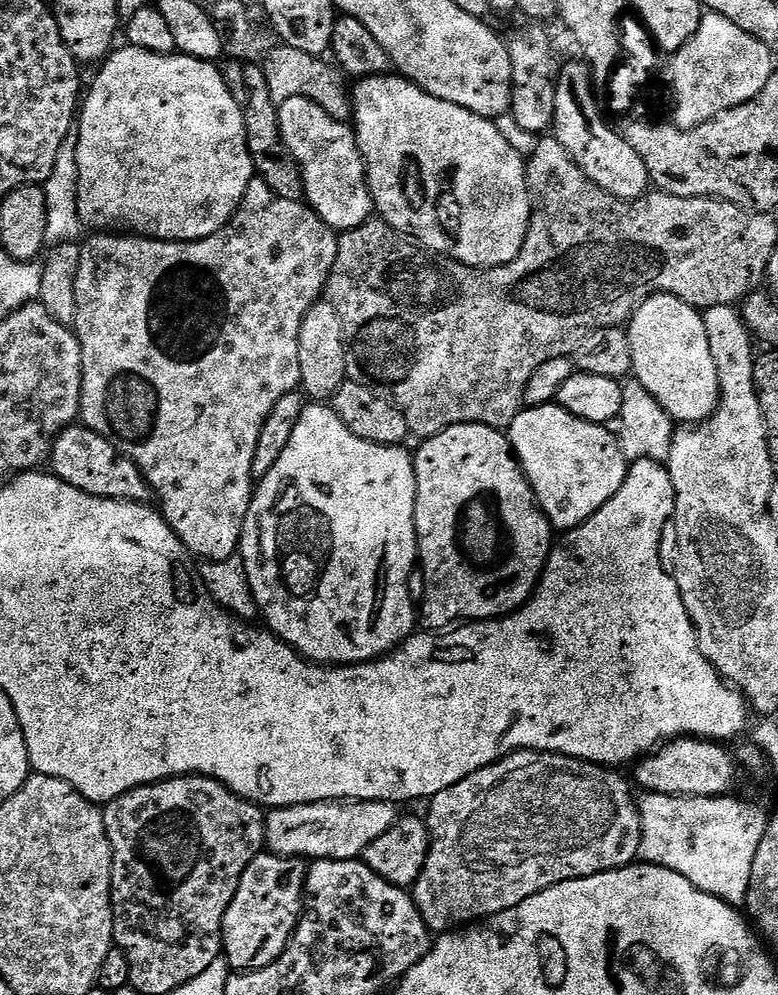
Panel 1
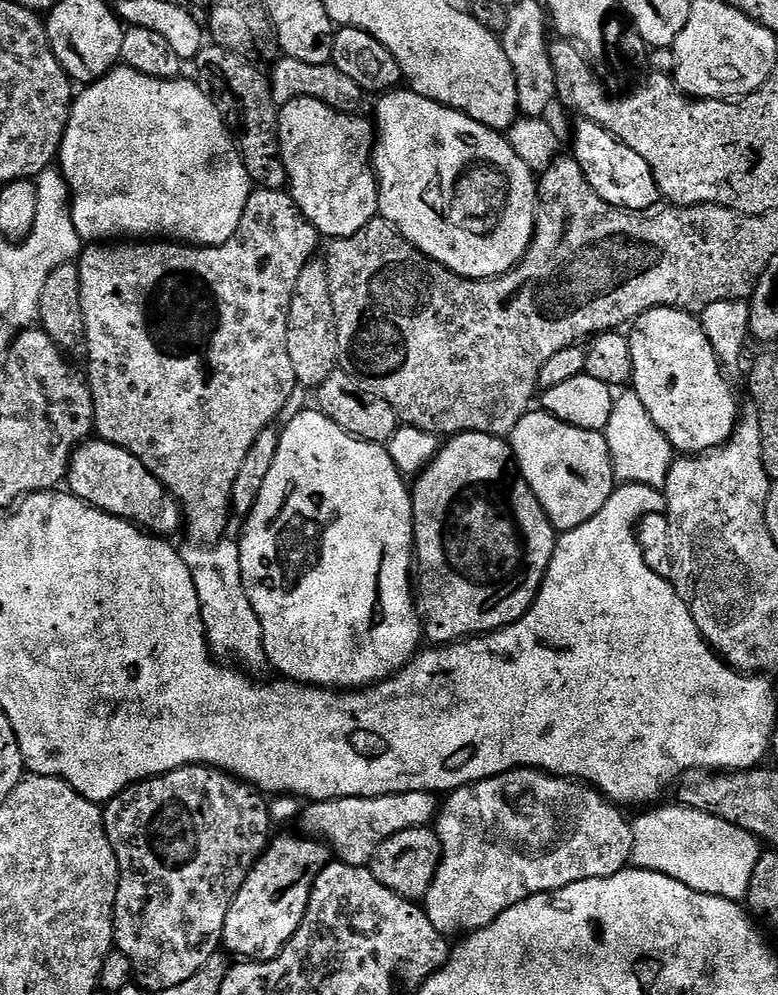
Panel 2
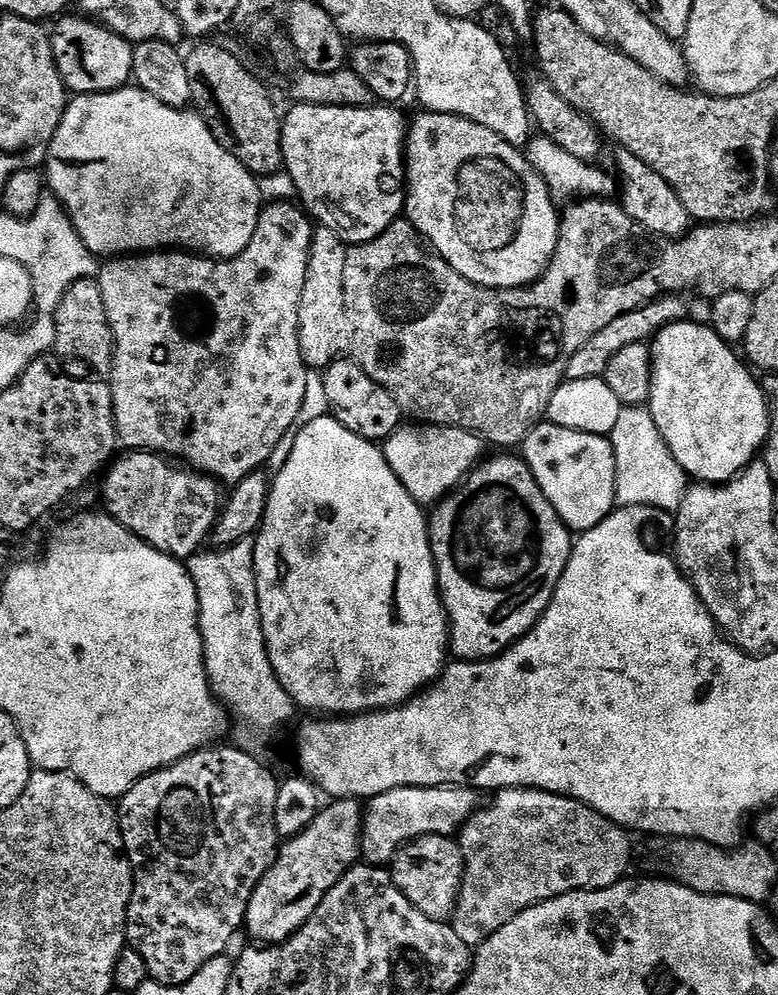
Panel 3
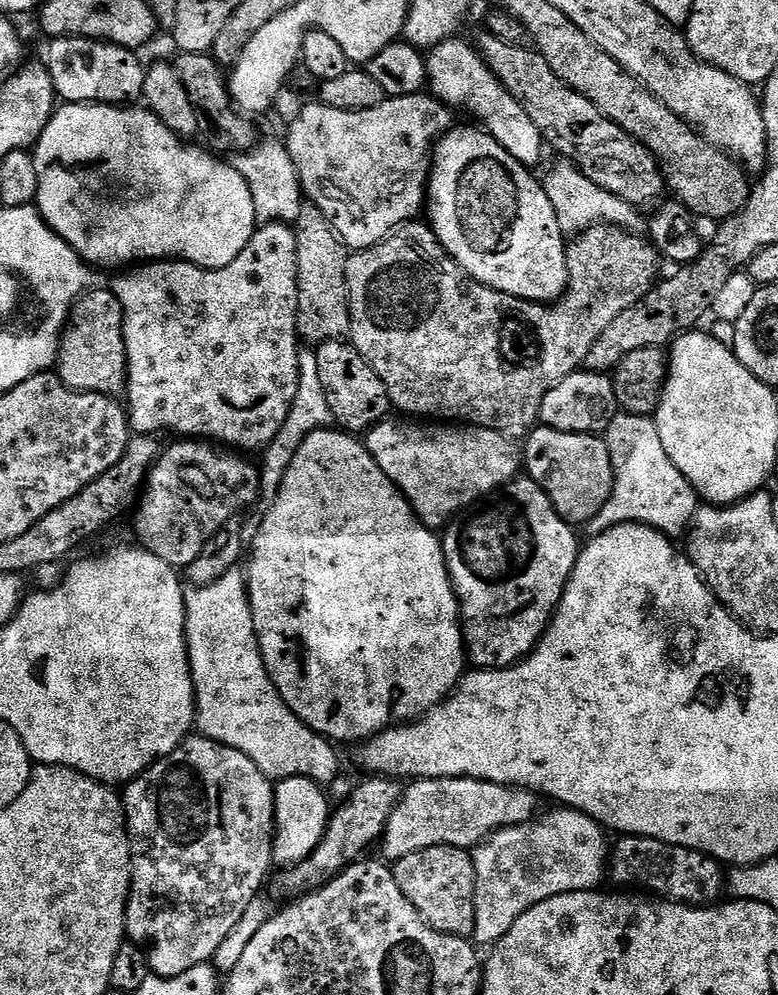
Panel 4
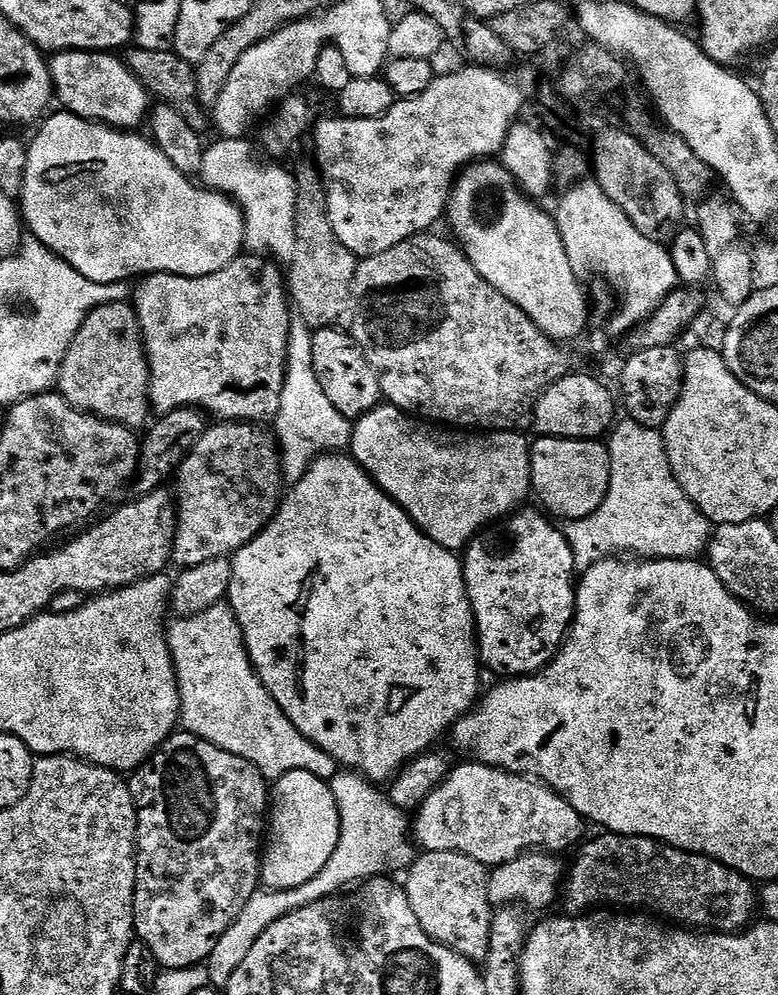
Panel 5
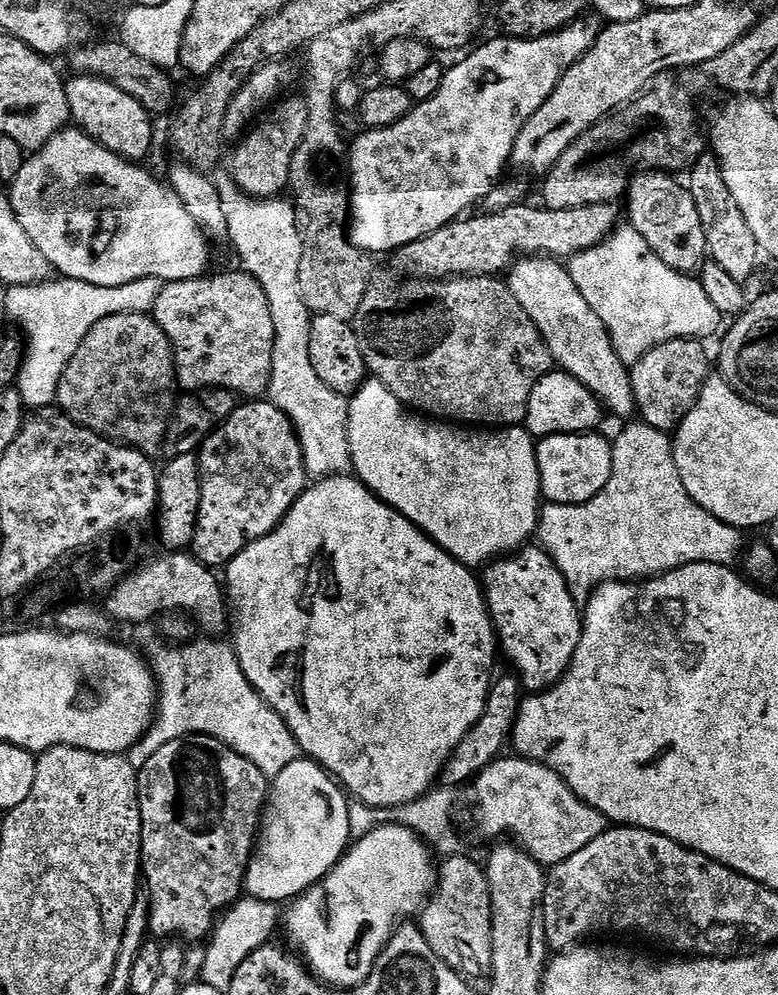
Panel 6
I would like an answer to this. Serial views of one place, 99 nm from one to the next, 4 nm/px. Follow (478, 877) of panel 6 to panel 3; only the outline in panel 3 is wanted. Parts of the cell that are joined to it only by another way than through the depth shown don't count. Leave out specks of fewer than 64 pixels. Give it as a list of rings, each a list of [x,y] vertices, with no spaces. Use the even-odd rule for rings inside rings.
[[[423,836],[404,845],[390,865],[392,881],[426,918],[451,921],[460,897],[460,887],[464,881],[464,852],[459,843],[450,836]]]

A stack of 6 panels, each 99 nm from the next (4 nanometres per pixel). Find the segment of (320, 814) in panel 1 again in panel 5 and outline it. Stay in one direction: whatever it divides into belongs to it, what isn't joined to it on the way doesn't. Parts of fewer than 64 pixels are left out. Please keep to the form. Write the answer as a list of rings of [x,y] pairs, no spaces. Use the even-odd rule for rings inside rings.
[[[479,762],[457,763],[448,777],[415,809],[410,832],[415,843],[426,852],[457,852],[474,858],[485,866],[508,864],[523,852],[543,850],[549,854],[562,854],[566,848],[575,849],[581,843],[586,821],[583,816],[559,796],[543,780],[519,776],[504,768],[492,768]]]

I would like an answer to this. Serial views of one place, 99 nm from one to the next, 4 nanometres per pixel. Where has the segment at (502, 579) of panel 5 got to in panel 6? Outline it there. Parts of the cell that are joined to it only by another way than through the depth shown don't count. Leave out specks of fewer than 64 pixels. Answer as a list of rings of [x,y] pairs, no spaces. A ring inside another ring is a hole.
[[[525,546],[507,558],[497,559],[483,572],[484,601],[492,615],[503,659],[505,656],[512,663],[511,671],[529,693],[548,691],[559,684],[574,658],[574,650],[578,650],[584,629],[581,605],[570,594],[552,559],[539,546]]]

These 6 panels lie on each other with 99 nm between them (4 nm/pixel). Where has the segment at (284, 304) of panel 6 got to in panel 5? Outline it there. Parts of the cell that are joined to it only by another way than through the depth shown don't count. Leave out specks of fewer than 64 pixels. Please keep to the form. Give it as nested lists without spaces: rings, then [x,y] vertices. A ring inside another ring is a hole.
[[[216,138],[205,147],[198,176],[203,187],[236,201],[244,216],[244,248],[249,253],[288,262],[296,241],[296,177],[279,168],[279,163],[263,164],[250,141]],[[303,320],[292,322],[292,333],[288,339],[288,361],[286,378],[280,395],[280,409],[273,420],[272,428],[281,452],[281,468],[287,485],[293,485],[305,476],[310,464],[320,455],[345,451],[352,440],[353,423],[346,419],[331,404],[330,398],[314,374],[313,329]]]

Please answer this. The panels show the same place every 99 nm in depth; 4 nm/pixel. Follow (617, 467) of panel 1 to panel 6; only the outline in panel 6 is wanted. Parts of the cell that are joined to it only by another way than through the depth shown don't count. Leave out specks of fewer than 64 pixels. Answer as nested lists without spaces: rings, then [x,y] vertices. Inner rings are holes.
[[[600,434],[546,436],[537,443],[538,474],[543,499],[550,504],[579,506],[590,502],[610,482],[612,446]]]

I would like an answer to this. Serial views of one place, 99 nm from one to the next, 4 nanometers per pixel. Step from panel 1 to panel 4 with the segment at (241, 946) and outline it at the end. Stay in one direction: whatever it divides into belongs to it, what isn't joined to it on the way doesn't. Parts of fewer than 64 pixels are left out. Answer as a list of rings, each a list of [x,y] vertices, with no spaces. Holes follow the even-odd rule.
[[[372,776],[368,778],[365,784],[357,783],[353,787],[351,796],[339,805],[340,809],[333,811],[328,817],[328,828],[324,832],[322,842],[317,846],[315,851],[301,862],[301,864],[293,864],[291,868],[283,873],[284,884],[292,892],[300,892],[296,894],[304,894],[309,890],[315,890],[328,883],[333,876],[340,875],[349,864],[355,864],[365,855],[364,852],[372,843],[379,841],[384,835],[390,814],[394,814],[394,810],[398,806],[402,795],[401,781],[386,776]]]

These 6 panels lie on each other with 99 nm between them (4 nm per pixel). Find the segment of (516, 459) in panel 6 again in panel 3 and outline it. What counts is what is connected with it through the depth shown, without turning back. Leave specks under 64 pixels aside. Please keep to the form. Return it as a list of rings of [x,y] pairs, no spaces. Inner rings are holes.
[[[408,422],[401,426],[390,439],[383,441],[382,447],[386,462],[390,462],[390,470],[398,474],[402,486],[406,486],[409,494],[422,506],[435,506],[445,496],[455,492],[467,480],[473,468],[481,463],[486,444],[475,432],[467,432],[461,428],[443,428],[440,424]]]

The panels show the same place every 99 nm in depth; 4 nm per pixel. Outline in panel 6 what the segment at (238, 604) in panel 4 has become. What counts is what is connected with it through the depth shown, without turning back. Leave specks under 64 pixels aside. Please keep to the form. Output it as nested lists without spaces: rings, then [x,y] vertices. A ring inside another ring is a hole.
[[[149,622],[137,624],[134,628],[135,647],[152,669],[158,689],[158,715],[147,735],[127,753],[129,762],[137,770],[143,768],[151,756],[158,754],[158,750],[162,750],[166,742],[190,736],[210,736],[214,740],[220,740],[228,748],[242,754],[242,758],[254,762],[254,766],[258,766],[258,770],[262,770],[262,774],[269,778],[282,774],[282,770],[286,770],[290,762],[301,759],[300,743],[294,738],[284,719],[252,688],[231,643],[223,644],[225,641],[220,638],[197,638],[183,646],[173,646],[165,641],[158,628],[156,632],[156,626],[155,623]]]

